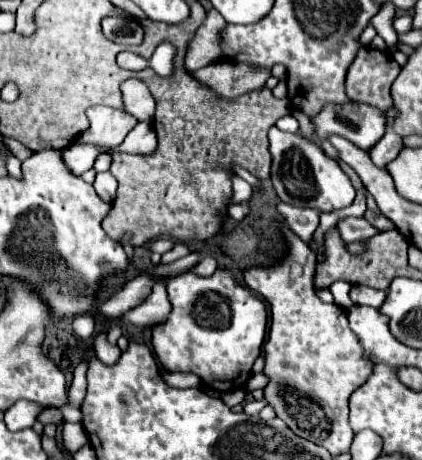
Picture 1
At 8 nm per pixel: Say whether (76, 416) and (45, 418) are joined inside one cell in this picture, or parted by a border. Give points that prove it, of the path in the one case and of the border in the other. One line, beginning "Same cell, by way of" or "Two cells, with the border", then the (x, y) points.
Two cells, with the border (58, 407), (60, 412), (62, 412), (62, 415), (64, 416), (64, 422)

